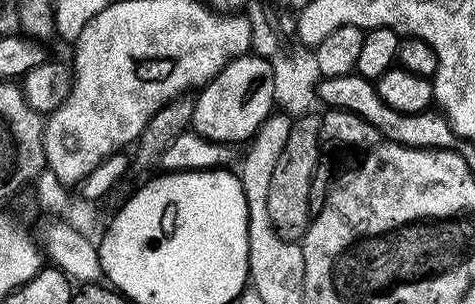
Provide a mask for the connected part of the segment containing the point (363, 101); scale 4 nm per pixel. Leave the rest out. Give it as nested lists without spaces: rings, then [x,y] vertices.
[[[352,72],[345,76],[333,76],[332,78],[323,78],[317,87],[317,98],[320,103],[324,102],[324,107],[332,110],[348,110],[373,124],[379,130],[380,135],[387,140],[398,140],[403,146],[417,146],[420,148],[439,148],[444,145],[443,138],[454,137],[456,135],[454,128],[450,126],[442,113],[428,108],[422,114],[402,114],[386,106],[381,101],[379,95],[375,92],[375,83],[370,78],[364,78],[358,72]]]

